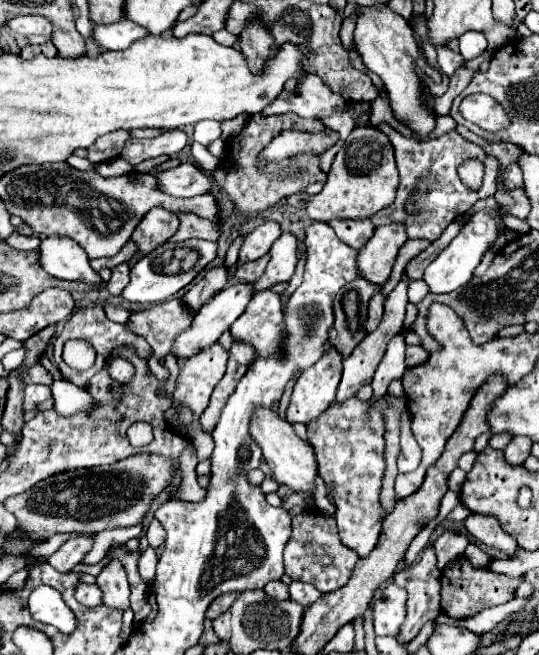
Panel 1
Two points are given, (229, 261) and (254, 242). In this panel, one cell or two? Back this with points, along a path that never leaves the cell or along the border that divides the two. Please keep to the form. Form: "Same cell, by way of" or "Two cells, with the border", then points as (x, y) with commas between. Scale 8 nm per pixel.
Two cells, with the border (236, 266), (237, 255), (239, 254), (240, 246), (245, 236)

